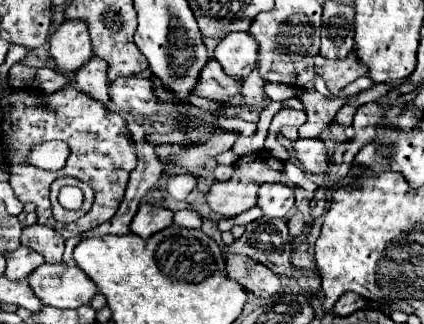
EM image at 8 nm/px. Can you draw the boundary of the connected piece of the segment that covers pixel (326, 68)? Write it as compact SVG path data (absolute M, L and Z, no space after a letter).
M350 52L348 58L344 60L324 60L322 56L316 56L314 62L316 62L316 74L324 78L332 96L336 96L340 88L364 76L364 66L360 64L360 60L356 60L354 52Z

